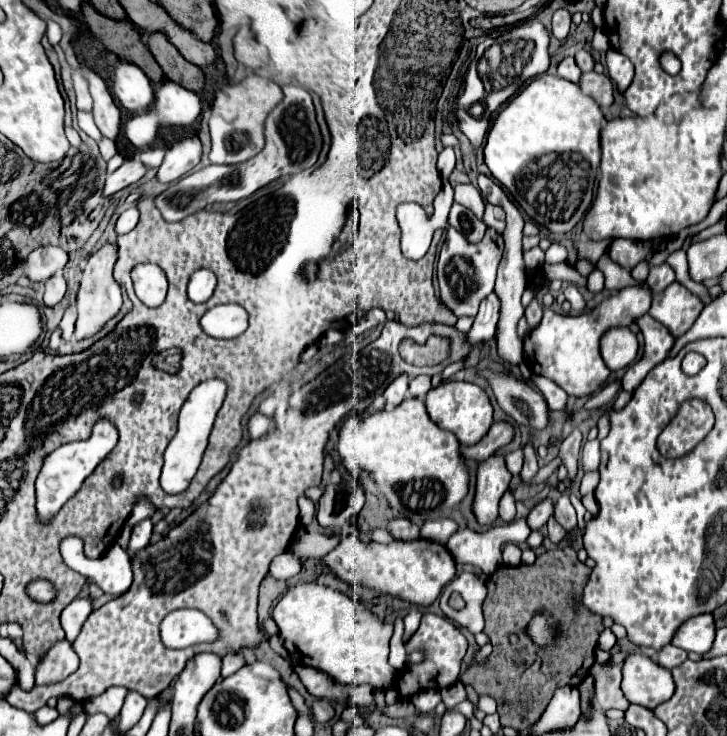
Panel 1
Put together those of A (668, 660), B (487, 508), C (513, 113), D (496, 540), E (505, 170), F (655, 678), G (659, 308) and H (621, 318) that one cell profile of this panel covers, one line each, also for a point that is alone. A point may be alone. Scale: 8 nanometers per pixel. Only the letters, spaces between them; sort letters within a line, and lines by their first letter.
A
B
C E
D
F
G
H

